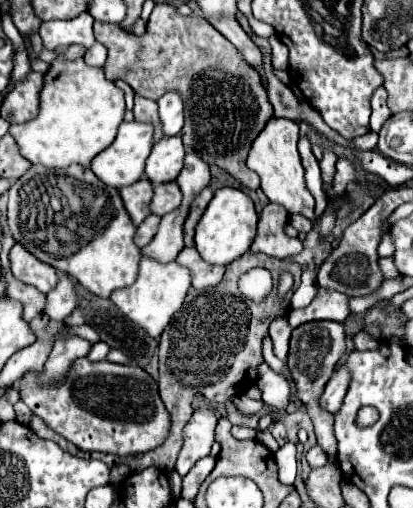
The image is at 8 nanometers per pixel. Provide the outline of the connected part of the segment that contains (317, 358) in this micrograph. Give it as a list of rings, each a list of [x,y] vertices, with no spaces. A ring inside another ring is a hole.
[[[311,321],[303,323],[291,333],[289,341],[289,355],[287,355],[287,367],[291,371],[291,379],[295,383],[297,399],[305,405],[313,427],[317,443],[329,453],[331,459],[335,459],[335,437],[331,435],[331,421],[333,417],[319,405],[319,399],[323,395],[323,387],[329,381],[331,373],[335,371],[339,359],[345,353],[345,329],[343,323],[337,321]]]

